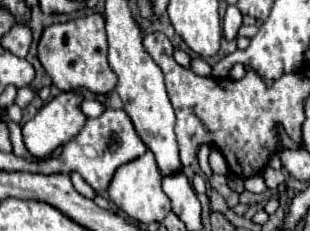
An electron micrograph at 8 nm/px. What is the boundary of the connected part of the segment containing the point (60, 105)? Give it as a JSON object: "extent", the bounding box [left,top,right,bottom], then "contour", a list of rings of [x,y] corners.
{"extent":[23,90,87,158],"contour":[[[79,90],[61,92],[49,104],[45,104],[33,120],[23,124],[25,146],[35,158],[47,156],[53,148],[69,142],[69,138],[75,138],[81,132],[81,126],[85,126],[85,122],[87,122],[87,116],[81,110],[81,102],[83,102],[83,96],[79,94]]]}

